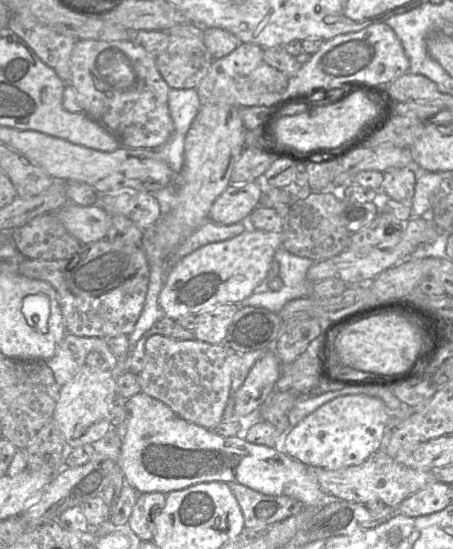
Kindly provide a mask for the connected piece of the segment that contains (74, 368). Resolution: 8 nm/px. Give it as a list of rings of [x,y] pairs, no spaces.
[[[67,332],[55,354],[46,360],[59,387],[62,387],[74,377],[85,365],[86,357],[92,351],[99,352],[103,356],[107,369],[112,371],[115,378],[127,372],[124,368],[124,359],[120,359],[114,354],[109,346],[108,339],[81,337]]]

